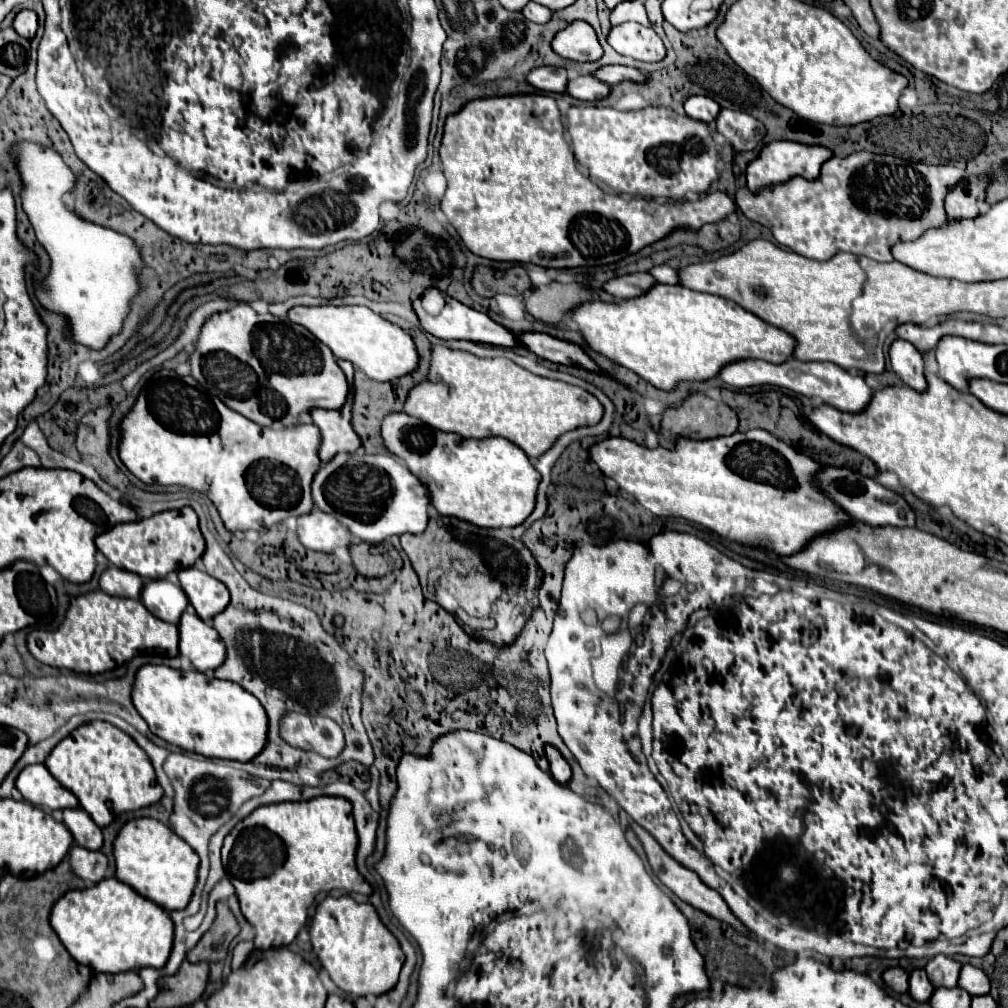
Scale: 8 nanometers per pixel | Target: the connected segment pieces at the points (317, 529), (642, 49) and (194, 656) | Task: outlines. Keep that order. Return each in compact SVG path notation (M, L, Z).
M317 507L297 519L297 535L303 547L321 553L331 553L335 547L347 547L353 543L347 527Z
M623 23L619 27L611 27L607 41L617 53L639 61L663 61L667 55L659 35L651 27L643 27L639 23Z
M185 611L179 619L179 653L185 655L197 671L219 667L225 655L219 633L205 625L193 611Z

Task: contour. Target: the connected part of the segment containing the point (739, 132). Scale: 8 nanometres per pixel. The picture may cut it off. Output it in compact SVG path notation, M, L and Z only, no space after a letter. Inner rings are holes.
M723 109L717 117L717 131L731 143L733 153L751 151L761 145L765 137L765 127L747 113Z

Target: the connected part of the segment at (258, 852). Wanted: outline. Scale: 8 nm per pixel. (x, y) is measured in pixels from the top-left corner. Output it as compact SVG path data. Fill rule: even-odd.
M315 797L309 801L263 805L241 819L233 831L239 831L239 835L229 853L225 871L235 887L241 913L255 930L255 948L271 949L289 945L305 925L307 909L319 891L341 889L345 893L371 895L371 885L359 875L355 867L357 833L351 815L351 803L343 797Z

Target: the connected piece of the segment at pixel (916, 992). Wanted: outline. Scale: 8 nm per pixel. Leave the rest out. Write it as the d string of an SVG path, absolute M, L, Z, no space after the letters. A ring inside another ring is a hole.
M925 969L911 971L911 975L909 975L909 995L915 1001L923 1003L923 1001L929 1001L931 993L933 993L933 987L931 987L927 975L925 975Z

